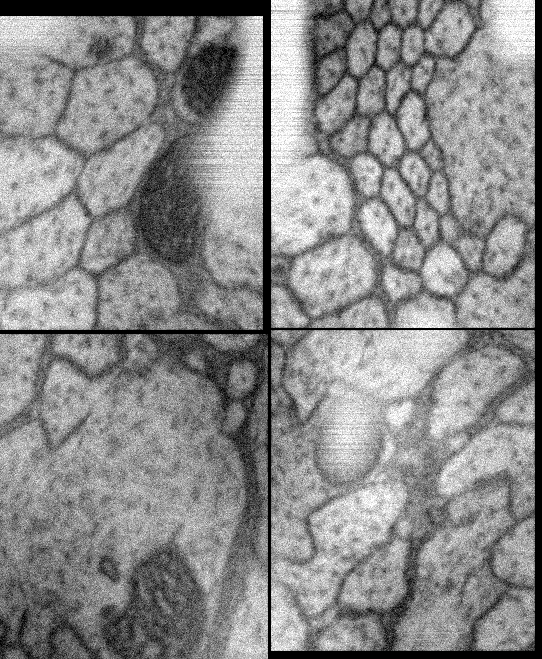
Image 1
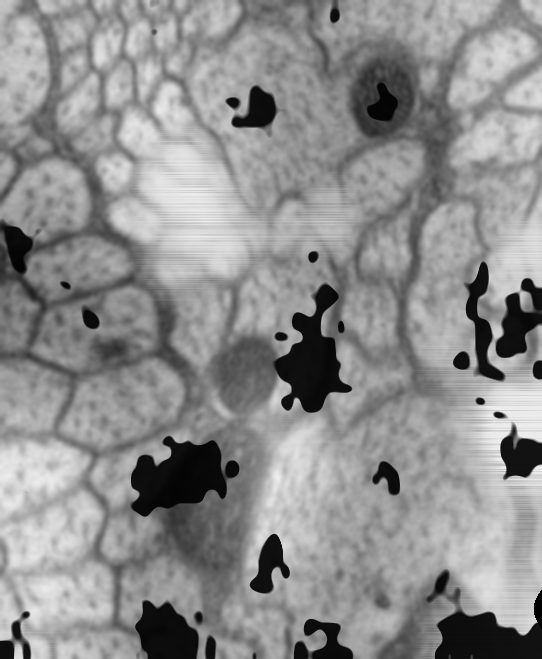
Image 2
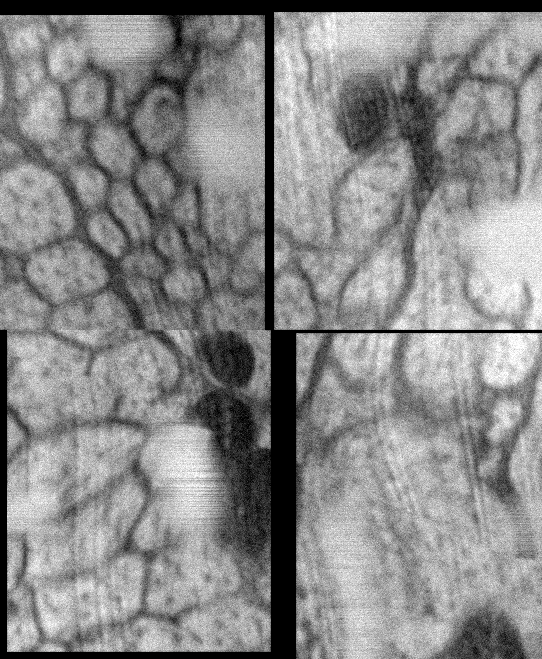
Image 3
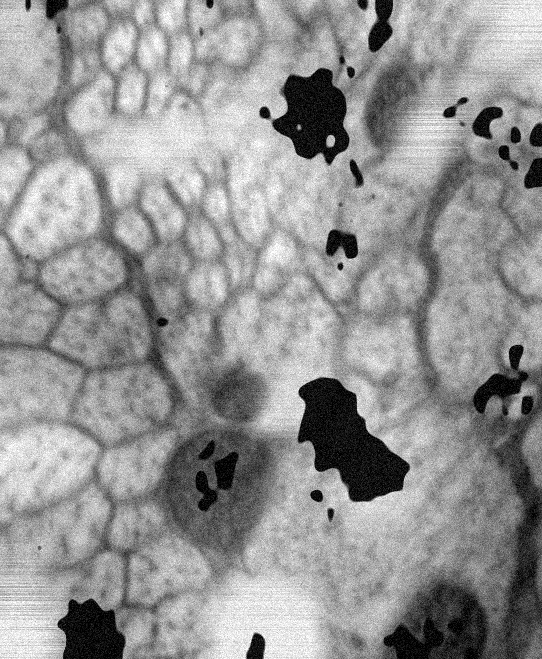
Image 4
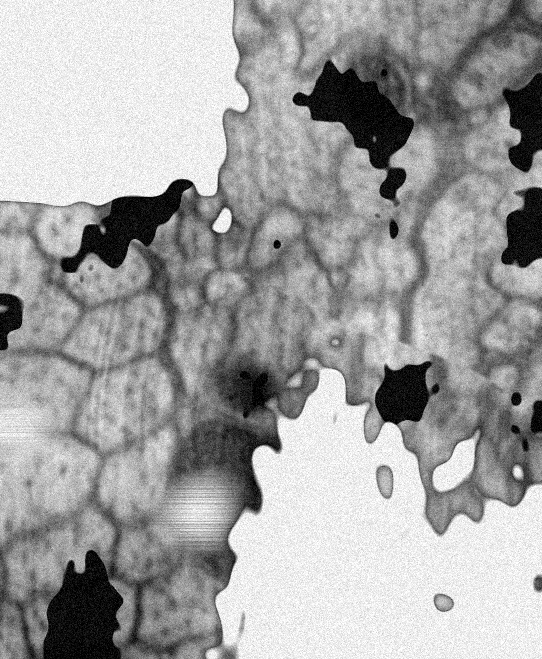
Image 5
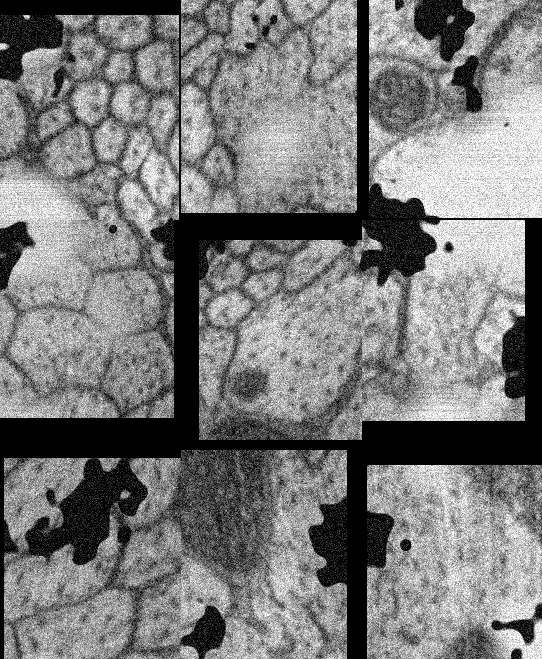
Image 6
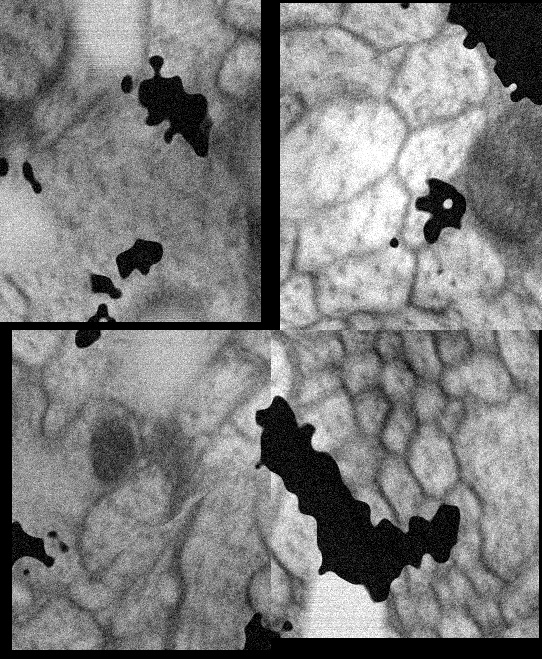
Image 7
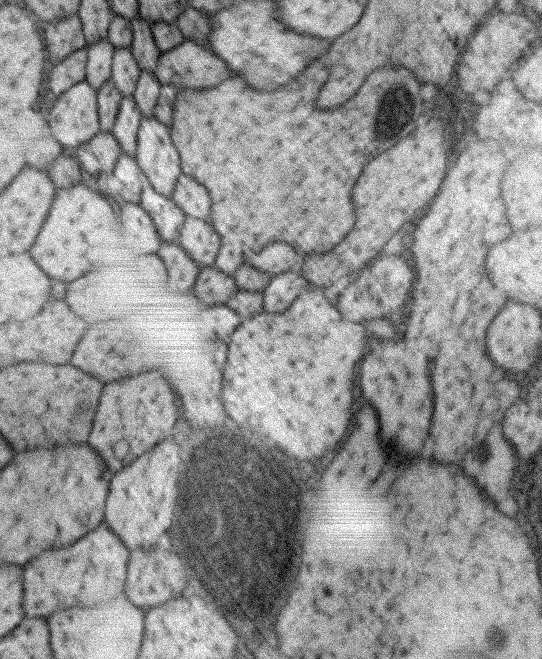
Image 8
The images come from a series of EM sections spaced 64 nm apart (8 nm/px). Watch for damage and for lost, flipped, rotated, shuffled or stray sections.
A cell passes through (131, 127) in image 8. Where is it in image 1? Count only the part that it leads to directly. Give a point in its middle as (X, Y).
(398, 81)

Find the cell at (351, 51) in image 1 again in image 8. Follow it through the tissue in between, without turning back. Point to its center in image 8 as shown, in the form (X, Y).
(100, 60)

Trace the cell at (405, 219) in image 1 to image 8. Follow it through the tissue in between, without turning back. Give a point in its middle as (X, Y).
(182, 269)

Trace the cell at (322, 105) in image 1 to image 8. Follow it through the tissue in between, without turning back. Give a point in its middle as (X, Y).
(76, 117)

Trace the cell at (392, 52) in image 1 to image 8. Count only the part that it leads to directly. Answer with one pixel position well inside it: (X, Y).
(125, 70)

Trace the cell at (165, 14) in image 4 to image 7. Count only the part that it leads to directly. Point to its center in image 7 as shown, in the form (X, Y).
(419, 345)

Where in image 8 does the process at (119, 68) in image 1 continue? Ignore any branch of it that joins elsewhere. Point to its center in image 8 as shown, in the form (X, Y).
(141, 408)

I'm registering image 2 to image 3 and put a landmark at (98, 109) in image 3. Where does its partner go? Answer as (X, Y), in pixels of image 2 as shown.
(129, 102)

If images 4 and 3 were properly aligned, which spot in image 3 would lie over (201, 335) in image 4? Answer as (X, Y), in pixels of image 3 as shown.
(186, 328)

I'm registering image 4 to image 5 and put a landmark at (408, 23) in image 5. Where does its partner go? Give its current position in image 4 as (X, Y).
(423, 35)

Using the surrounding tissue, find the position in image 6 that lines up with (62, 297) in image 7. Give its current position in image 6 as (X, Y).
(379, 653)

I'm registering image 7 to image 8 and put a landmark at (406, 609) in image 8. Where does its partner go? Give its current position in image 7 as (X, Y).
(98, 251)

